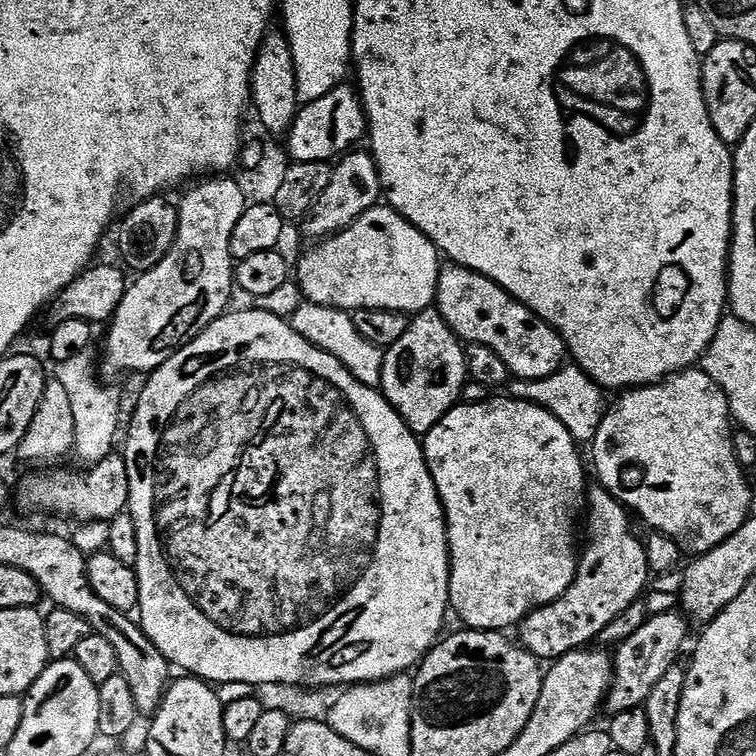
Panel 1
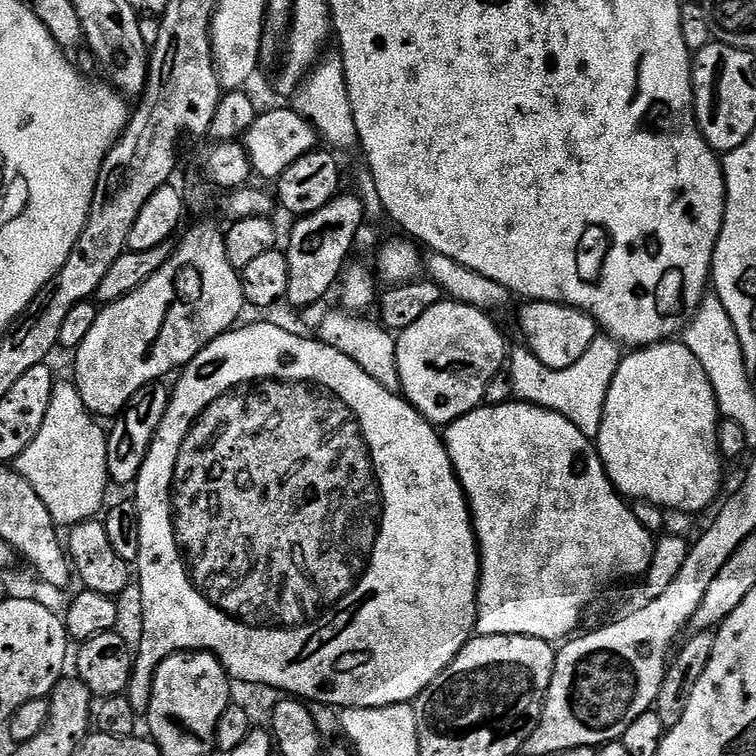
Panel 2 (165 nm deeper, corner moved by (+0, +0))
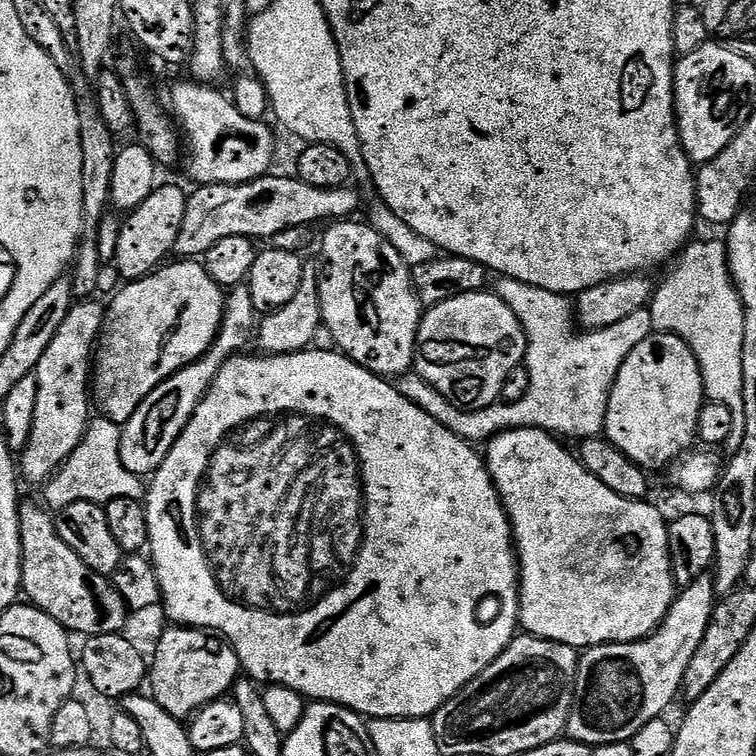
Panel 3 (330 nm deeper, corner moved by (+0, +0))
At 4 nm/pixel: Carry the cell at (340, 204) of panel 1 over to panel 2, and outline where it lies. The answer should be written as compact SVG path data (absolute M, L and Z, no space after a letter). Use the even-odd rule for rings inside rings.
M341 194L335 196L322 210L309 216L299 217L295 221L292 233L288 236L286 255L290 266L290 286L286 297L287 303L296 308L308 308L316 304L328 291L337 287L342 273L349 263L348 255L356 244L356 235L360 227L366 224L364 204L359 195Z

